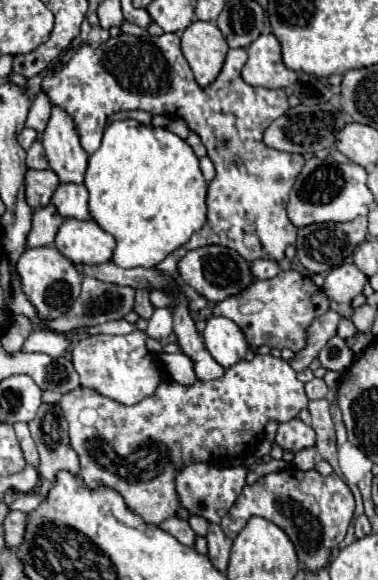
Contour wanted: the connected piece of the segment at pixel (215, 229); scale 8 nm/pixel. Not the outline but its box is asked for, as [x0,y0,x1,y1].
[42,34,306,278]

